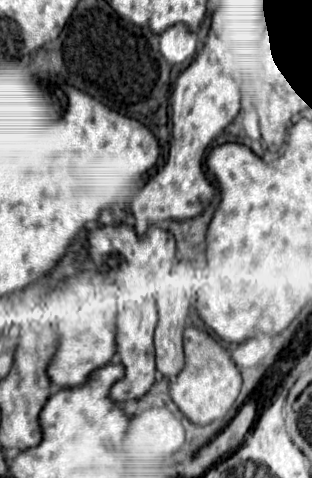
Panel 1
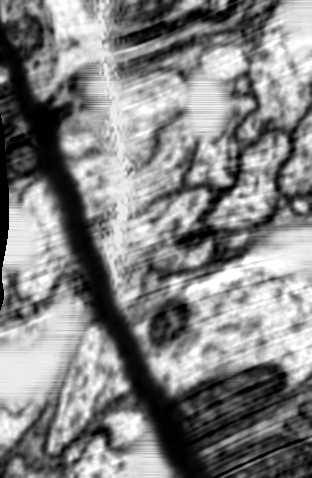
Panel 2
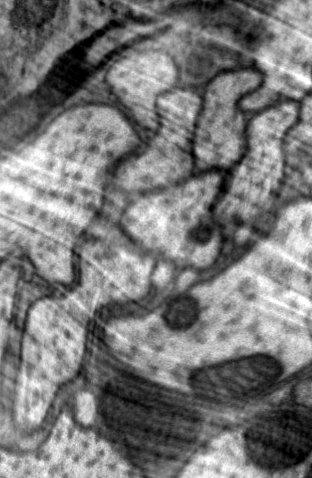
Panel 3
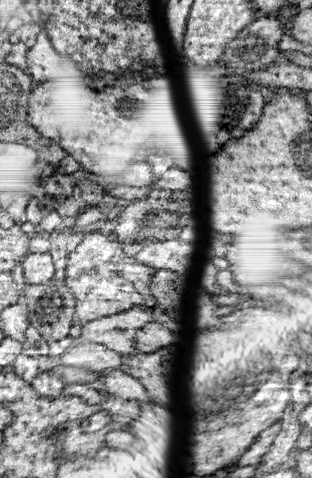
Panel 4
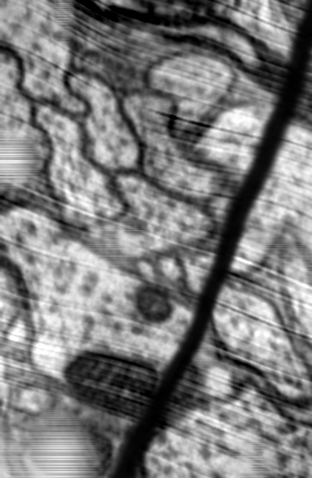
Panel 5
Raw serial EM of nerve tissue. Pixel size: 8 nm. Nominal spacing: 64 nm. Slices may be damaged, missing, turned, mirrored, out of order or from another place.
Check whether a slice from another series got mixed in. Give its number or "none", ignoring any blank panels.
4

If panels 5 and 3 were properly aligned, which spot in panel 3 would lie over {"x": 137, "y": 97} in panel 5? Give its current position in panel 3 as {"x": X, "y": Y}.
{"x": 186, "y": 92}

